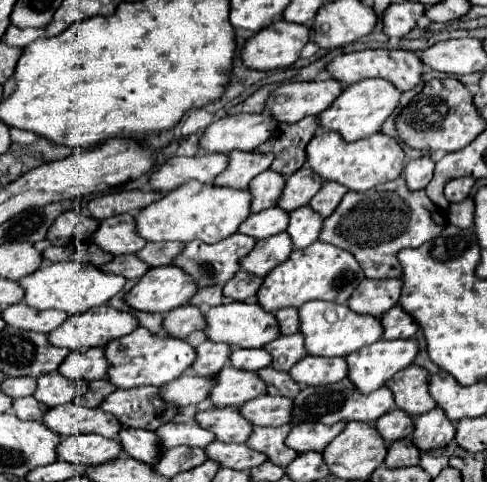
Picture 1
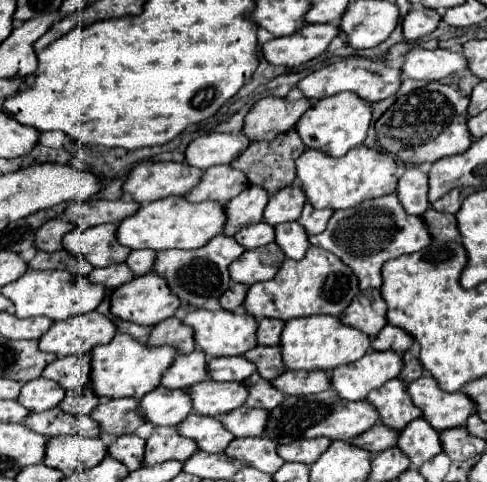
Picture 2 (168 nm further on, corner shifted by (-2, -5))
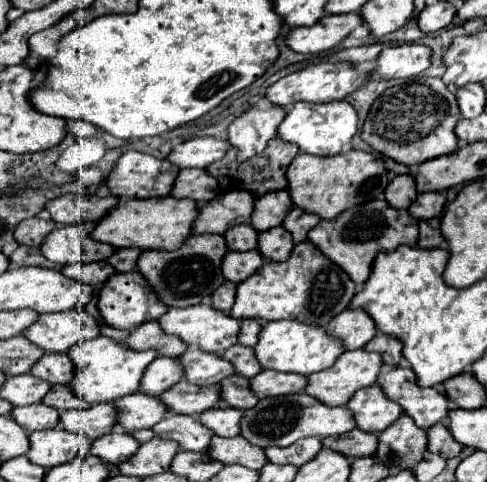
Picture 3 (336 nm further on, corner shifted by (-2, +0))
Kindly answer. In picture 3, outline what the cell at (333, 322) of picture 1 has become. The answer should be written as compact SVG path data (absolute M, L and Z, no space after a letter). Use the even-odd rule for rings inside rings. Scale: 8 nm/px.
M283 319L283 321L271 321L263 325L263 331L259 335L259 343L255 345L255 355L265 369L285 371L285 373L301 373L311 375L315 371L323 371L335 363L335 359L345 351L345 345L339 337L329 335L319 325L307 325L299 323L295 319Z

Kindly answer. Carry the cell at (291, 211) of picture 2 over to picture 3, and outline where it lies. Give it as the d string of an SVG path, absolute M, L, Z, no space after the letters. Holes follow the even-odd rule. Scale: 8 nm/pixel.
M273 191L267 195L257 197L255 203L255 215L253 217L253 227L257 227L257 231L267 231L271 227L277 227L283 223L283 219L287 217L287 213L291 211L293 201L289 197L287 191Z

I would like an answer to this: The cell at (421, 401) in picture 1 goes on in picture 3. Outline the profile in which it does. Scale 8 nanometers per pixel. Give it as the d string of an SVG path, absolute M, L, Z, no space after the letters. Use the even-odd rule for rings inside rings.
M379 385L359 389L347 407L353 411L357 427L367 433L381 433L403 415L403 407L391 401Z

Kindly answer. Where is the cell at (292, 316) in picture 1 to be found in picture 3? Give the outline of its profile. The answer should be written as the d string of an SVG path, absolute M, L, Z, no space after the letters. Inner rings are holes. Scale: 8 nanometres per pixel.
M245 319L241 323L243 323L243 327L241 327L241 333L239 333L239 343L255 347L257 341L259 341L259 333L263 329L261 321L257 321L257 319Z

